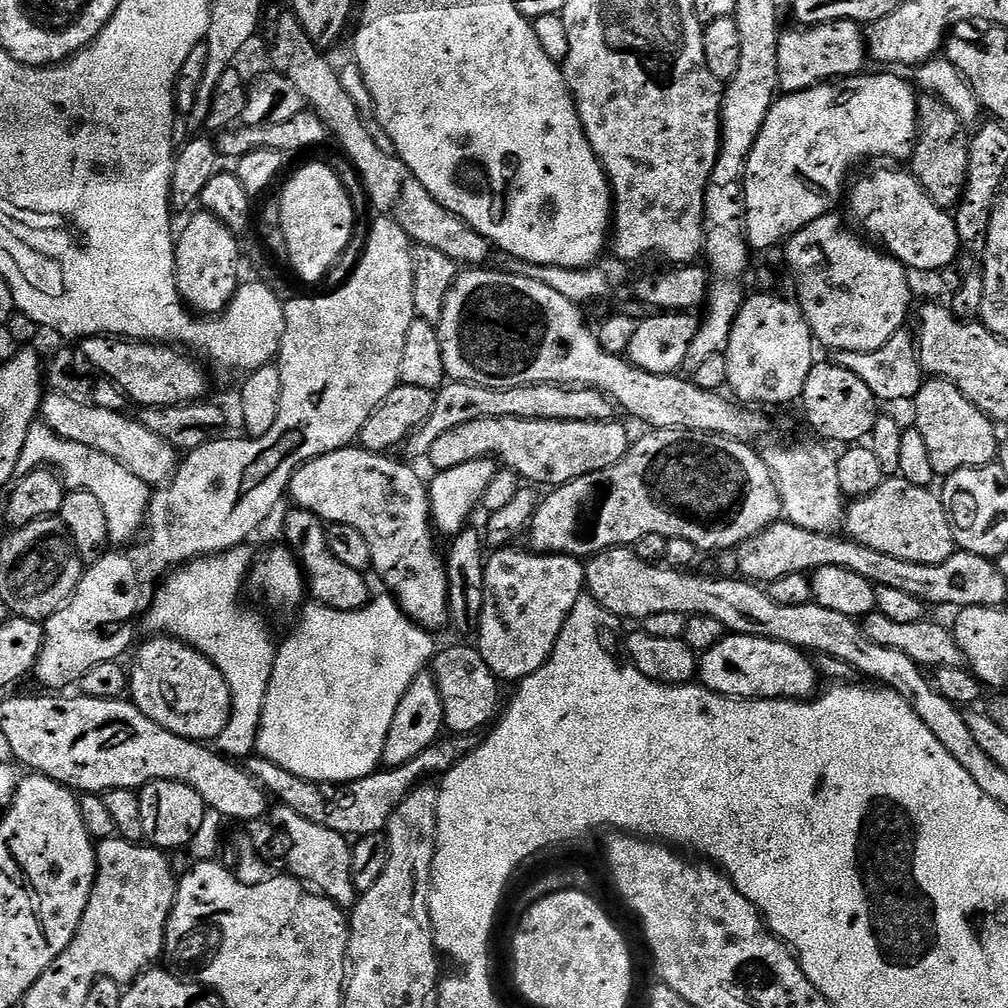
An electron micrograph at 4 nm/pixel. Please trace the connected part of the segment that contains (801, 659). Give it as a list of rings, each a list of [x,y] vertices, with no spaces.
[[[726,634],[699,657],[698,680],[719,696],[737,700],[796,700],[811,697],[817,691],[818,673],[801,649],[786,642]]]

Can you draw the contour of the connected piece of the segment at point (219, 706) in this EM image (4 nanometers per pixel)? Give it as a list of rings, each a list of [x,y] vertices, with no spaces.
[[[156,634],[140,649],[127,669],[130,699],[146,718],[187,740],[213,742],[228,731],[232,691],[222,674],[198,650],[182,646],[174,636]]]

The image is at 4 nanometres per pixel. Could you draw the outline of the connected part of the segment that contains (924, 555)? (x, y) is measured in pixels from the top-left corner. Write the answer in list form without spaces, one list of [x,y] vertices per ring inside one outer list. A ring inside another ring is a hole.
[[[885,478],[872,492],[853,499],[847,505],[843,527],[849,537],[856,539],[862,546],[870,546],[870,550],[882,550],[882,554],[894,554],[908,562],[937,564],[952,556],[957,547],[943,499],[932,491],[931,487],[914,486],[902,478]]]

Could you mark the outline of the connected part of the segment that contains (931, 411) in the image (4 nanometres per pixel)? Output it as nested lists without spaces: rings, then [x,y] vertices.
[[[939,378],[925,379],[916,395],[914,407],[916,407],[914,427],[922,434],[922,438],[926,442],[926,450],[930,454],[930,466],[937,477],[946,478],[952,472],[963,468],[981,468],[982,465],[991,464],[997,459],[997,425],[992,417],[987,416],[978,406],[974,406],[974,402],[970,402],[970,398],[966,398],[966,394],[962,394],[962,390],[958,390],[958,386]]]

